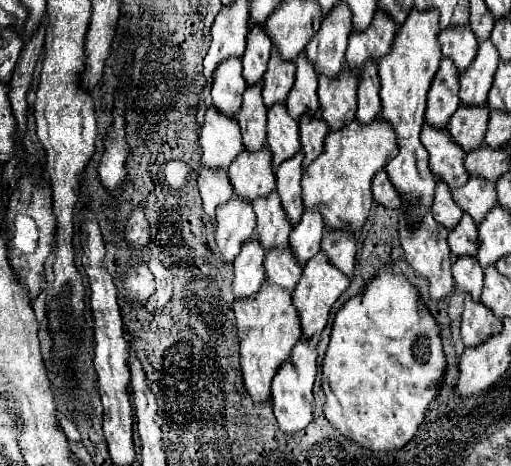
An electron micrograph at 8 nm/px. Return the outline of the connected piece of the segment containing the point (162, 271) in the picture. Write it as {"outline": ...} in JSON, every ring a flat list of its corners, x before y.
{"outline":[[148,260,148,268,154,274,154,282,156,282,156,290,154,294,148,298,146,308,152,312,158,312,162,306,166,306,166,302,172,296,172,274,166,266,162,266,158,260]]}

